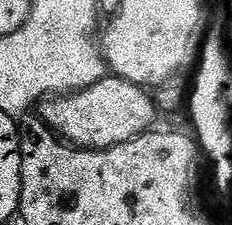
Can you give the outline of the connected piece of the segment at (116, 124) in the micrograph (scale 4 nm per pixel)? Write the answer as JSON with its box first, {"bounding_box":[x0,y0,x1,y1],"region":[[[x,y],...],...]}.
{"bounding_box":[40,76,156,150],"region":[[[107,76],[86,90],[43,101],[40,117],[59,139],[83,150],[107,150],[147,133],[156,117],[154,99],[143,87],[126,78]]]}

